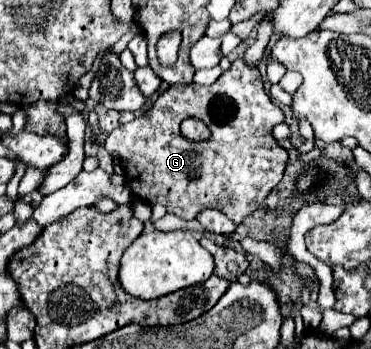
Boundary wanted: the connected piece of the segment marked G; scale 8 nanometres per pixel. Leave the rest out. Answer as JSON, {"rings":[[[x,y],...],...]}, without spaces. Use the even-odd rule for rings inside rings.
{"rings":[[[237,59],[231,63],[231,69],[225,71],[213,85],[171,85],[165,93],[157,97],[149,111],[145,111],[131,123],[113,129],[105,141],[105,149],[123,163],[123,171],[127,171],[127,177],[123,175],[123,179],[135,199],[149,205],[161,203],[167,207],[167,213],[173,213],[181,219],[195,219],[195,215],[205,207],[219,209],[235,225],[239,225],[249,213],[253,213],[261,205],[267,193],[283,177],[287,151],[273,137],[273,127],[283,119],[285,115],[279,105],[275,105],[265,93],[259,69],[249,67],[243,59]],[[189,117],[201,119],[209,127],[211,137],[207,141],[197,143],[181,135],[179,125]]]}

